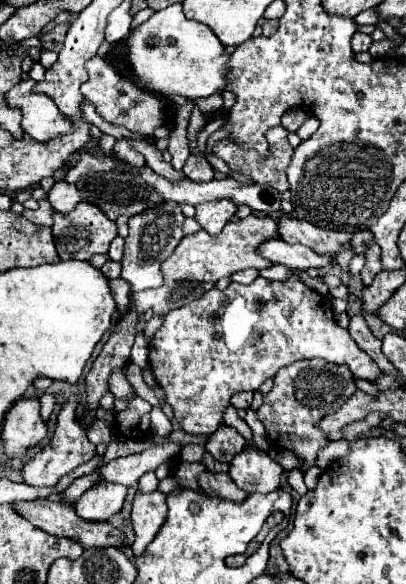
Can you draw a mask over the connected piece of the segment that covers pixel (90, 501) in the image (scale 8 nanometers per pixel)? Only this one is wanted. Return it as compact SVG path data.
M101 482L79 498L79 502L75 504L75 512L87 522L105 522L121 510L125 494L127 486Z

